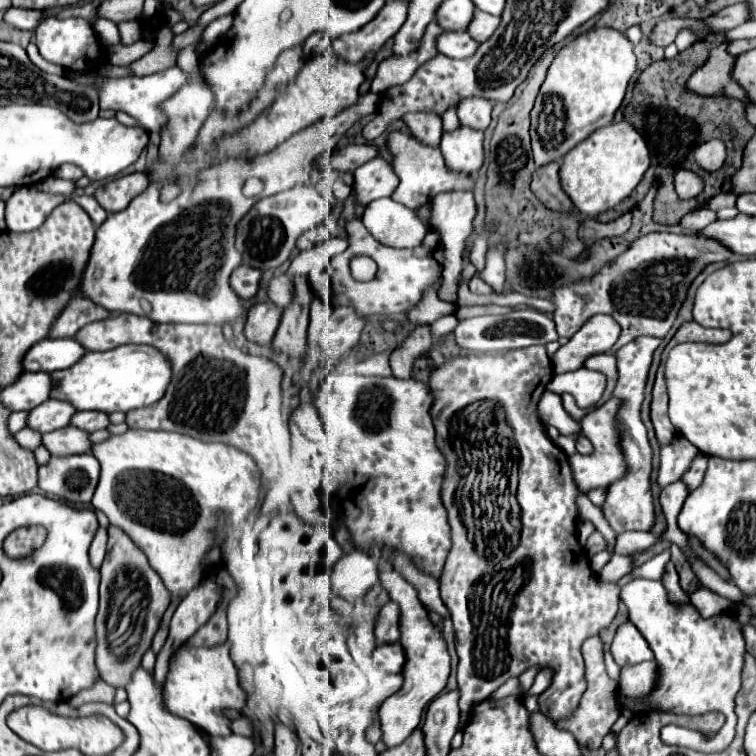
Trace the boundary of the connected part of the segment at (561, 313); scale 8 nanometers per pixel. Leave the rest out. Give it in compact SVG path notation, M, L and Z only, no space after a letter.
M648 233L636 239L630 249L616 259L616 263L604 267L596 279L570 283L554 291L552 301L556 303L556 311L552 319L556 323L556 331L560 337L570 339L592 315L608 313L622 327L622 335L614 345L614 351L642 335L662 339L670 331L696 275L708 263L726 261L730 255L732 253L726 247L712 239L704 239L702 235Z

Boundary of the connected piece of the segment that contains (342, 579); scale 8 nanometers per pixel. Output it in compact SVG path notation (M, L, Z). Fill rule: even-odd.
M352 549L350 553L344 553L334 565L332 581L334 591L352 603L362 597L374 583L378 583L376 563L366 553Z

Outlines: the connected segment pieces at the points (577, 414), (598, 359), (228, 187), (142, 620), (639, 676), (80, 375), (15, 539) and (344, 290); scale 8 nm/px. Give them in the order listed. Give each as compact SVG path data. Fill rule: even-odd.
M562 393L562 403L564 403L564 409L566 409L576 421L580 421L580 419L586 415L586 409L580 409L580 407L576 405L576 399L574 399L570 393Z
M600 353L600 355L592 355L584 361L584 367L586 369L592 369L592 371L598 371L598 373L604 373L606 375L606 389L604 389L604 395L602 399L596 403L596 405L602 405L610 399L610 391L616 383L616 359L612 353Z
M366 93L358 97L358 101L352 103L350 107L344 107L340 113L322 117L320 121L298 131L296 135L292 135L288 141L284 141L280 147L276 147L266 155L260 155L252 161L226 161L214 169L206 169L200 173L198 183L182 177L178 179L182 193L166 205L158 199L160 185L150 185L142 195L132 199L124 211L108 215L108 219L96 229L96 239L78 293L110 313L146 315L154 323L212 323L212 325L222 325L224 321L232 323L242 313L242 301L228 283L230 273L242 263L240 253L234 247L236 223L258 199L294 187L296 183L308 183L312 163L326 151L332 151L338 145L338 141L346 135L346 131L352 125L356 125L362 117L376 113L378 103L380 95ZM248 179L262 181L264 189L260 195L246 197L242 193L242 187ZM140 301L150 303L150 313L146 313L140 307Z
M110 527L108 535L108 551L100 567L102 583L100 609L96 615L96 669L102 681L118 689L128 685L142 655L150 649L162 615L170 605L170 591L164 587L160 575L148 565L146 555L142 555L124 531Z
M644 661L636 665L628 665L620 669L620 693L626 697L642 697L654 687L656 663Z
M120 345L110 351L88 351L80 363L64 369L54 371L50 375L52 379L52 399L68 401L76 411L130 411L138 407L148 407L156 403L170 379L172 371L168 367L168 359L148 345Z
M22 527L6 539L6 553L10 557L24 557L44 543L42 527Z
M422 205L416 209L416 215L428 225L428 233L422 239L418 247L412 249L394 249L388 245L382 245L376 241L370 231L364 227L362 219L352 219L346 225L346 239L348 249L330 261L330 279L332 279L332 293L334 293L334 305L352 305L356 311L360 311L366 317L372 315L384 315L384 317L398 317L408 311L408 307L414 307L424 293L438 283L444 271L444 243L440 239L440 231L430 223L430 205ZM356 255L368 255L376 261L378 271L376 277L368 283L360 283L350 275L350 259Z

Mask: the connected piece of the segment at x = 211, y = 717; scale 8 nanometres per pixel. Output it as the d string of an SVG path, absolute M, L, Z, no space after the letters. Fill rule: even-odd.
M216 645L216 647L182 647L176 651L168 679L164 683L164 707L172 715L178 715L182 719L188 719L202 731L210 735L228 735L230 731L230 719L220 715L222 709L236 709L242 711L246 697L240 689L236 667L228 655L228 645Z

